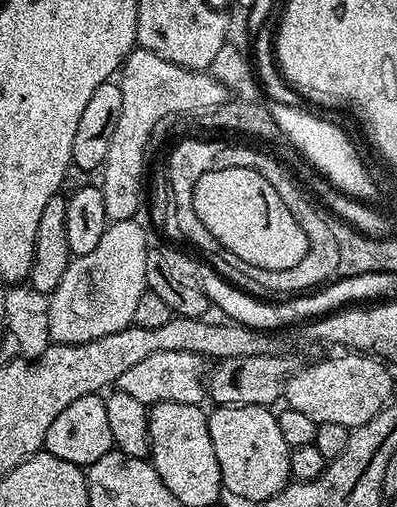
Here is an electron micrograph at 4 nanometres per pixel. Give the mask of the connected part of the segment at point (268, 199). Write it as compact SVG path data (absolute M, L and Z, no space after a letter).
M213 166L211 171L198 177L192 208L194 213L198 213L198 221L210 229L210 237L214 237L214 241L260 270L294 269L294 265L304 262L310 254L310 244L302 225L298 225L294 213L286 209L286 201L278 197L274 185L254 169Z

